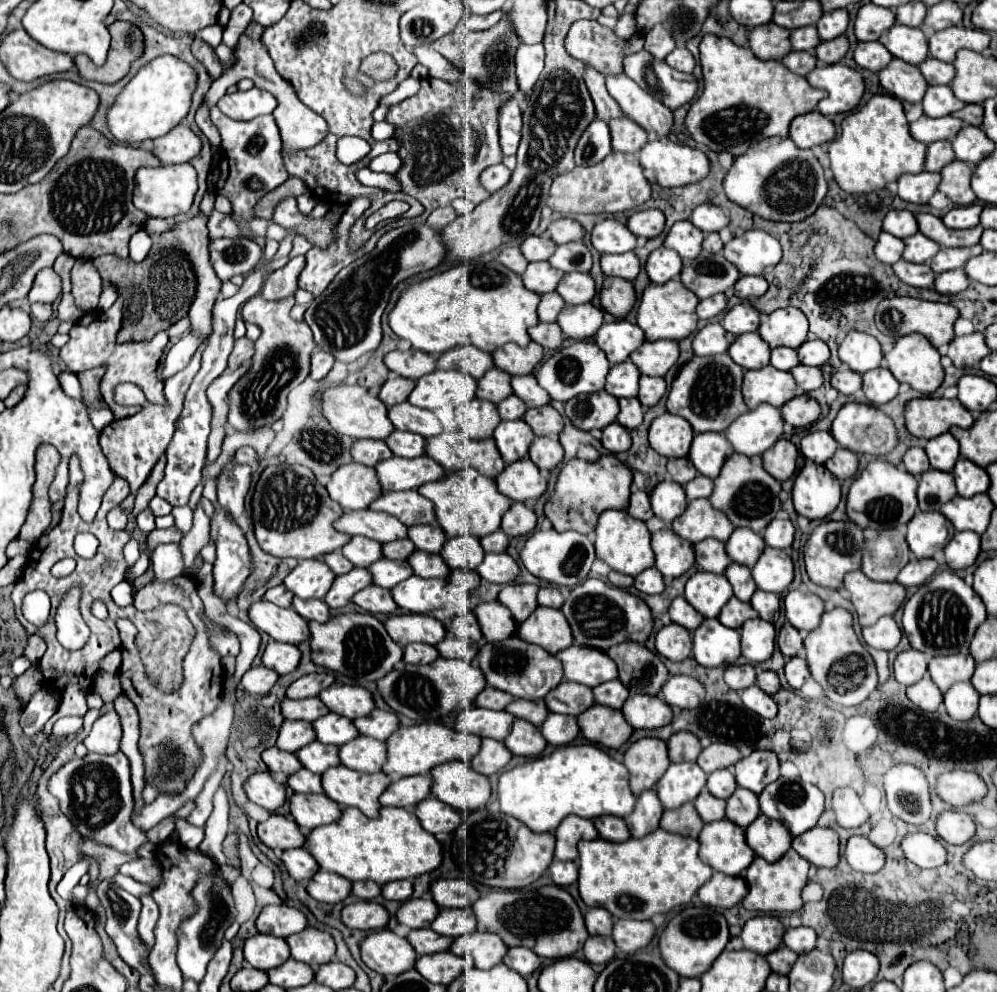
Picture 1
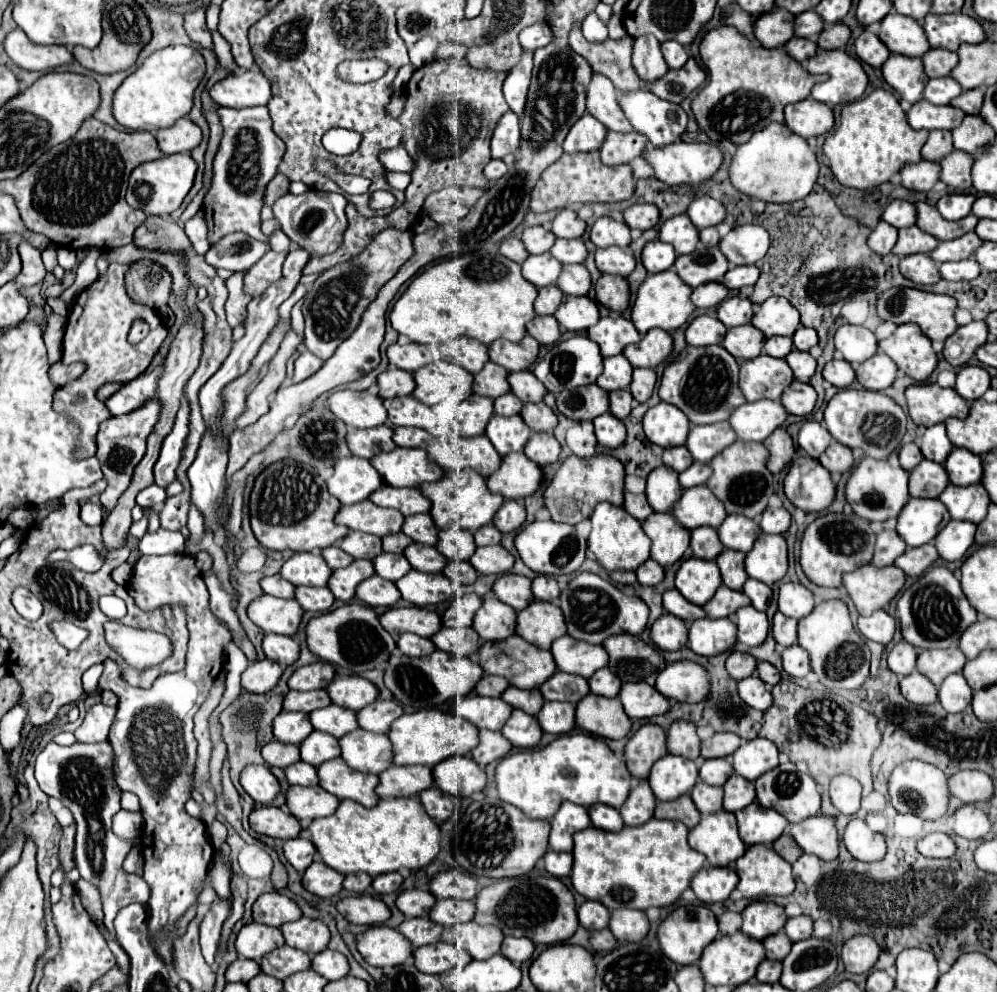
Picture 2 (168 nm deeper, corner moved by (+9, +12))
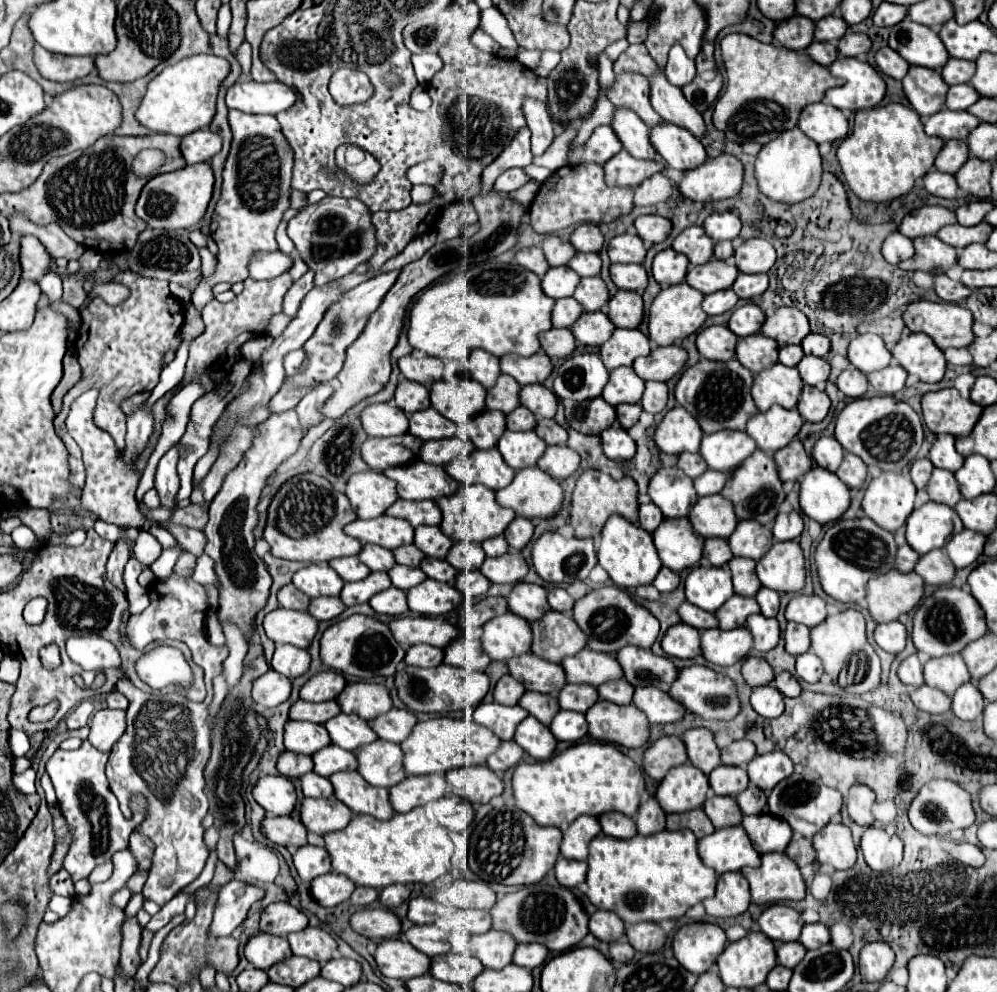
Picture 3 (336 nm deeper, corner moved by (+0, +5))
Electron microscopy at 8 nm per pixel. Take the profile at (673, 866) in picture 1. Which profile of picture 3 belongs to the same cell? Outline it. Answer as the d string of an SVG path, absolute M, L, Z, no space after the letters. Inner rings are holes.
M659 831L655 835L635 835L631 839L615 839L609 835L597 835L589 843L589 859L587 859L587 897L597 909L617 913L627 925L639 921L655 921L661 919L679 919L685 915L689 907L711 897L715 893L717 873L703 865L697 855L697 837L687 831Z

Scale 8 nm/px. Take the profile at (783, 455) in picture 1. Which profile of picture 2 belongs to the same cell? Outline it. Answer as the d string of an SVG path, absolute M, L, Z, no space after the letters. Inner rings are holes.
M776 428L770 434L770 438L764 442L764 446L768 446L768 452L770 452L768 470L772 470L772 474L782 472L792 462L792 458L796 456L794 442L784 428Z

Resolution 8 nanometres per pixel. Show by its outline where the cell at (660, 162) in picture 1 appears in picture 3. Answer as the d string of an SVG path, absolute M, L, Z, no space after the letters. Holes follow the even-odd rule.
M721 153L703 165L687 169L677 183L679 191L691 201L721 201L739 193L743 165L737 157Z

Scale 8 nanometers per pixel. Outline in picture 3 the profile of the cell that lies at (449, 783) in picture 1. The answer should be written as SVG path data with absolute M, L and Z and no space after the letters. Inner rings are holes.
M487 765L451 769L445 773L445 777L451 785L451 791L473 805L489 803L493 797L503 793L503 781Z

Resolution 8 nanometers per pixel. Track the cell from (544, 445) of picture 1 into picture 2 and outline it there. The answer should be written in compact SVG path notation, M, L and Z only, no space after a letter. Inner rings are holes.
M534 432L524 448L524 454L536 462L538 466L546 466L558 460L560 456L560 442L556 442L554 434L550 432Z

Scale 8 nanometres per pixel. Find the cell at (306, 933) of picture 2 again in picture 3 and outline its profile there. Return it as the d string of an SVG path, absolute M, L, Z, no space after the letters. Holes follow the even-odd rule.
M307 927L303 931L289 933L287 939L293 955L315 959L321 965L325 965L333 957L333 951L337 949L337 941L333 939L333 935L321 927Z

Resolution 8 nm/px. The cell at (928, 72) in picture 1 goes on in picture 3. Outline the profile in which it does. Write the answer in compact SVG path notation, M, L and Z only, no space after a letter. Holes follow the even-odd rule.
M949 59L943 69L941 69L941 77L947 85L957 85L957 83L969 83L969 79L975 73L975 63L973 61L965 61L965 59Z

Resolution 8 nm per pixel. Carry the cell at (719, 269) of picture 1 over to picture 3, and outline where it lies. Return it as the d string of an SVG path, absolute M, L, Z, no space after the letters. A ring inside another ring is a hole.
M713 257L705 265L689 265L685 281L693 289L701 291L703 295L709 295L715 291L729 289L733 285L733 281L737 279L737 275L739 275L739 271L735 265L731 265L727 261L717 261Z

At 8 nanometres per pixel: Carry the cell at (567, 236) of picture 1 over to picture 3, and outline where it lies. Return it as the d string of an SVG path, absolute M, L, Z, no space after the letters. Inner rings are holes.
M581 223L569 237L571 245L583 253L597 253L603 245L603 233L595 223Z

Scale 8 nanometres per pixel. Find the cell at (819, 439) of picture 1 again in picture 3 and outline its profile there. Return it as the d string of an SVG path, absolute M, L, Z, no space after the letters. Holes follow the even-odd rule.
M819 437L813 447L813 459L819 467L837 471L841 459L843 459L843 447L835 437Z

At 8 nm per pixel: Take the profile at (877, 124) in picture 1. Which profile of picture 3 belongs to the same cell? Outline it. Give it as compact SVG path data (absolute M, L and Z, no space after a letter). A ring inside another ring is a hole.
M889 103L855 115L853 133L837 147L837 159L853 193L863 201L881 203L909 193L915 179L933 167L941 147L943 139L925 135L923 123L913 109L901 103Z

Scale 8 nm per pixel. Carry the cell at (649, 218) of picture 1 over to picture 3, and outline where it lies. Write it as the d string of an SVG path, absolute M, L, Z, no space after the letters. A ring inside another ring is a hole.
M641 215L635 219L635 229L643 241L661 243L671 231L671 221L661 215Z

